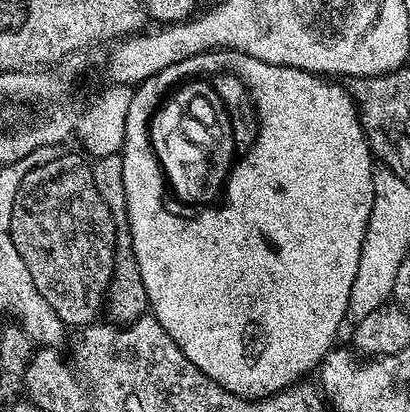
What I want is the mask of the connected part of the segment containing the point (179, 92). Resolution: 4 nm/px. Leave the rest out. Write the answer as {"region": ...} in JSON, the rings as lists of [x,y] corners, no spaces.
{"region":[[[185,81],[172,93],[166,95],[149,121],[149,140],[161,166],[161,171],[165,174],[168,190],[172,194],[173,191],[177,194],[179,202],[209,205],[214,202],[212,199],[217,194],[218,196],[222,194],[221,186],[224,185],[228,175],[230,178],[231,168],[235,163],[235,146],[228,109],[224,107],[212,82]]]}

